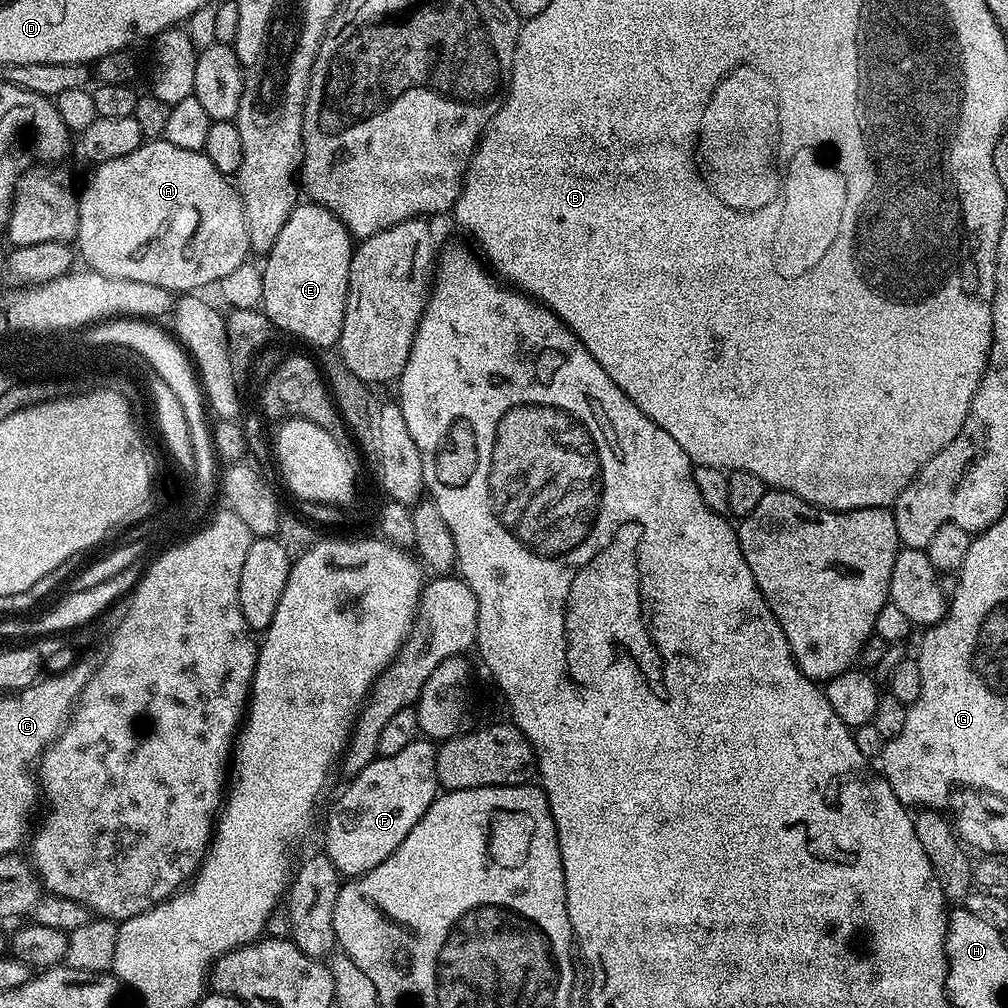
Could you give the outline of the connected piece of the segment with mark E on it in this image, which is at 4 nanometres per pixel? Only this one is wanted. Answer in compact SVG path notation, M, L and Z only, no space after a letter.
M315 202L297 203L290 218L286 218L286 226L282 226L282 234L278 234L274 246L267 252L265 260L268 261L263 261L262 264L264 274L262 311L268 316L273 329L281 328L282 331L289 332L290 335L297 336L298 339L305 340L316 348L322 348L321 350L339 345L342 318L346 314L353 251L352 233L329 208L323 208L321 204Z

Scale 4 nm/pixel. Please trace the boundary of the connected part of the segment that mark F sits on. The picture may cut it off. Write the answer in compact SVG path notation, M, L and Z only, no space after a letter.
M417 738L398 754L382 756L371 760L361 772L355 773L348 784L348 789L336 800L332 813L328 816L328 825L324 828L323 851L330 858L336 871L344 878L365 876L374 866L386 862L390 854L402 846L402 838L414 830L414 826L426 814L428 807L438 795L436 783L436 749L437 745L427 738Z

